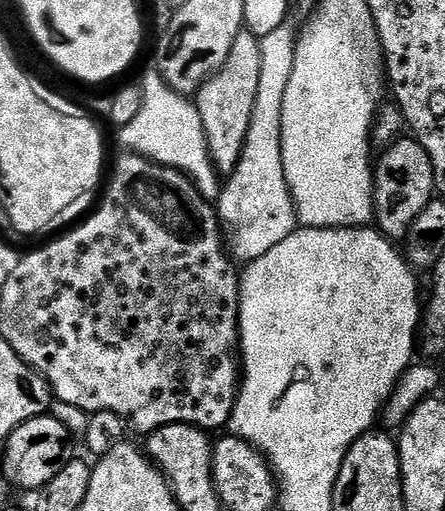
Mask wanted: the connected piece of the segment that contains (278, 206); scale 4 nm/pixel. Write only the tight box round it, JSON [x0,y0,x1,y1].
[216,24,298,264]

